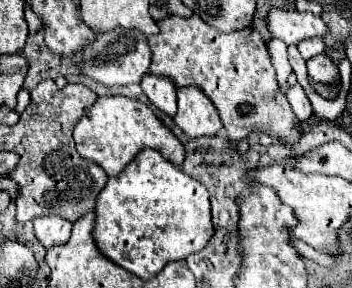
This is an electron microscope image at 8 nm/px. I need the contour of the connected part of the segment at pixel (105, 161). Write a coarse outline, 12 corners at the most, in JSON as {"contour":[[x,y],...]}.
{"contour":[[124,95],[74,125],[78,153],[118,175],[146,147],[174,165],[182,143]]}

